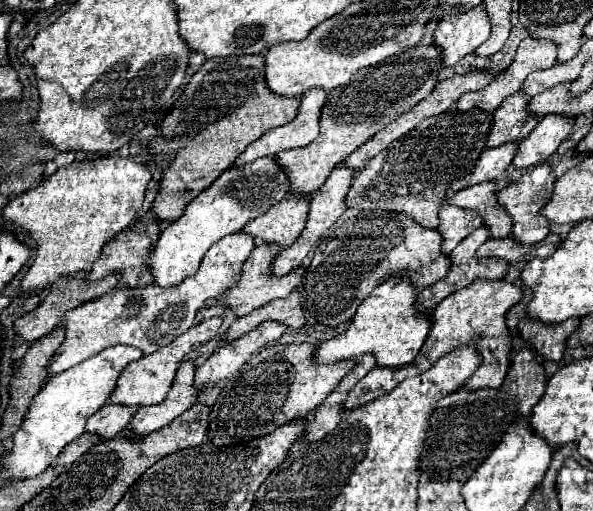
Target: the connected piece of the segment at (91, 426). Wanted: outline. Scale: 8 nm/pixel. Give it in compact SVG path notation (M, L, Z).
M106 404L102 410L92 414L86 422L86 432L100 436L102 440L114 438L120 430L126 428L130 416L136 412L136 406L120 406L120 404Z

